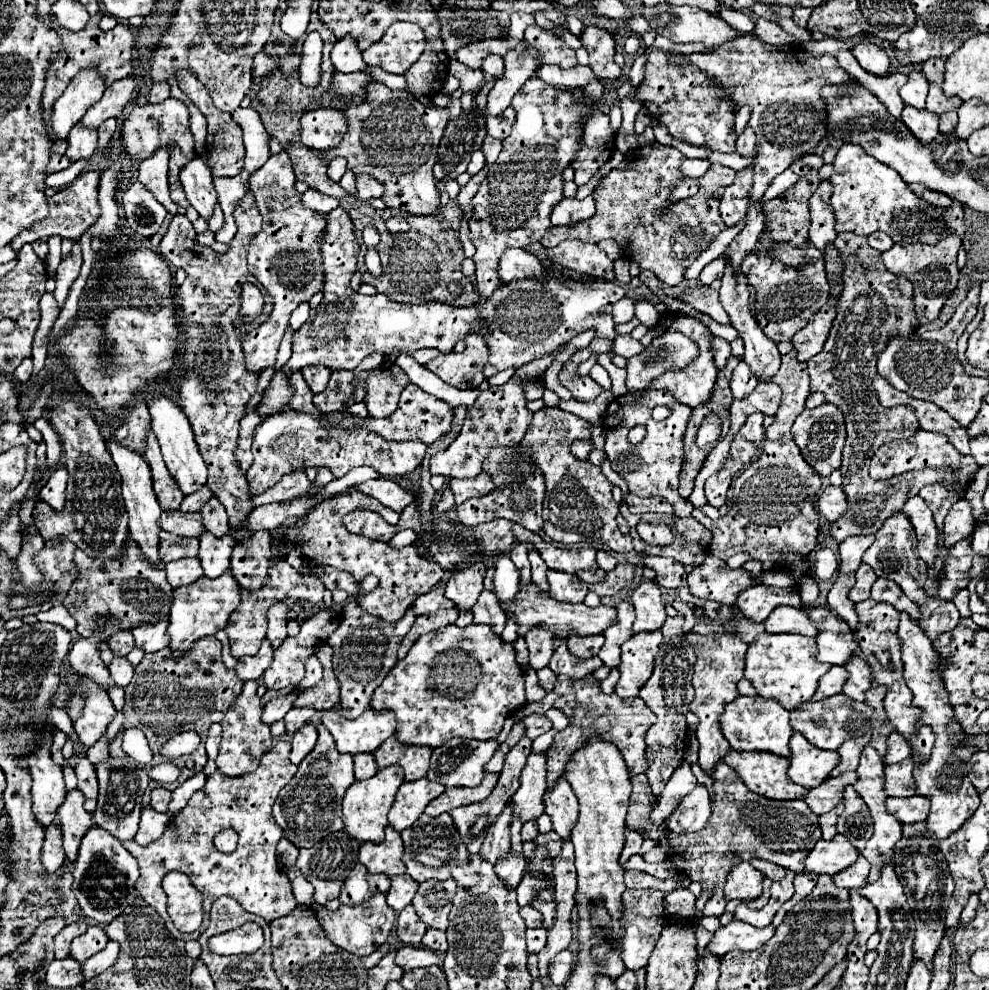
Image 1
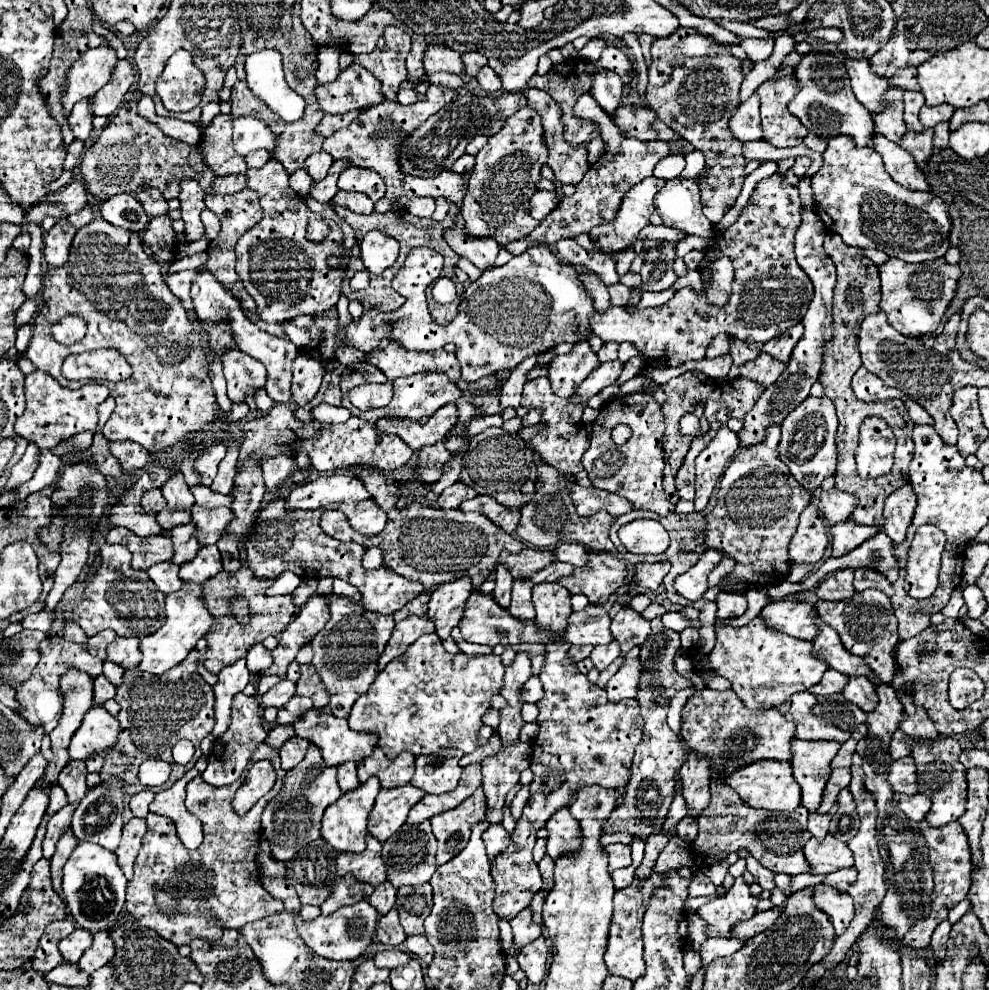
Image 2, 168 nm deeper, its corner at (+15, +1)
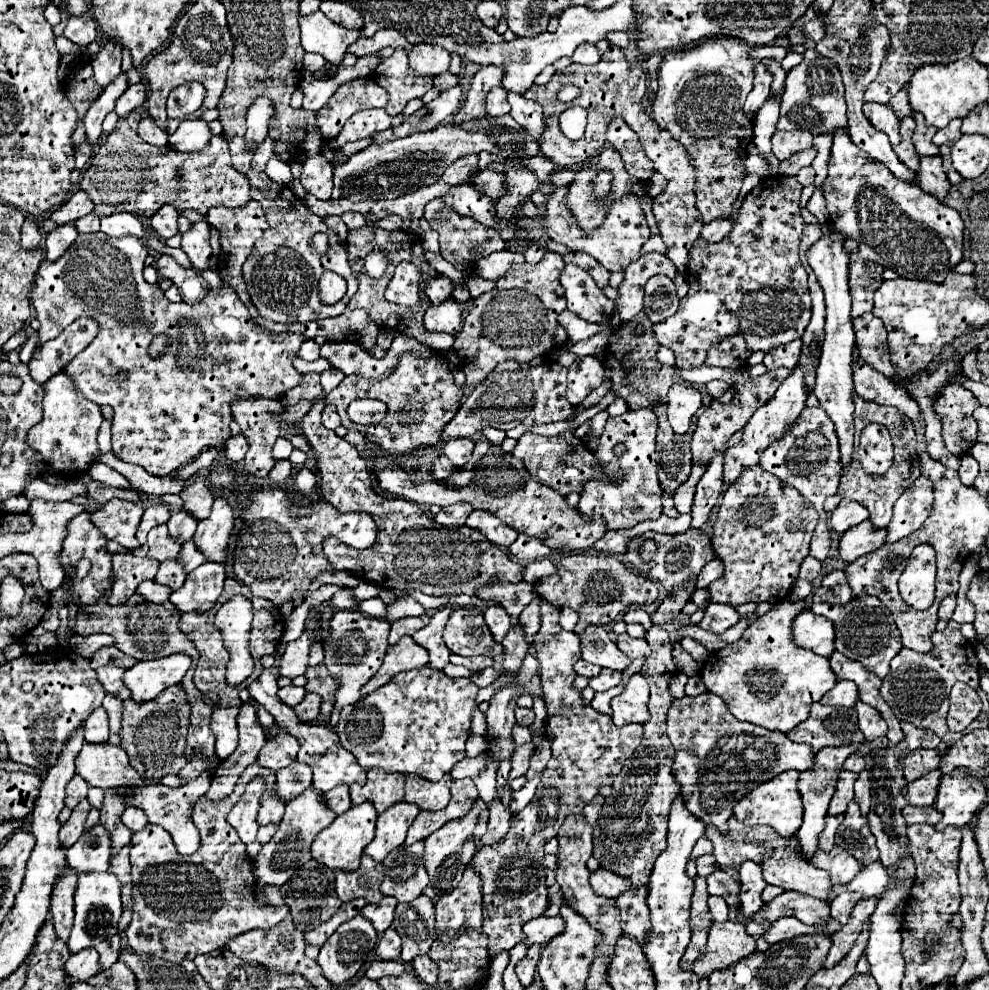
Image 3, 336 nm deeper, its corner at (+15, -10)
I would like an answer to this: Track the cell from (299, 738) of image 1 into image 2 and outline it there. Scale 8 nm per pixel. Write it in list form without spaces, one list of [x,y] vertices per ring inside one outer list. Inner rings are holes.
[[[290,738],[282,748],[280,748],[280,760],[282,760],[282,768],[288,772],[292,770],[296,764],[300,764],[304,760],[304,754],[308,752],[308,740],[304,738]]]

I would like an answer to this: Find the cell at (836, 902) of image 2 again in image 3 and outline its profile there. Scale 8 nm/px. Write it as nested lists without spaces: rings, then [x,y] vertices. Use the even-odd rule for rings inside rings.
[[[784,891],[782,895],[778,895],[770,903],[766,903],[762,907],[762,911],[758,911],[754,915],[754,921],[768,919],[772,923],[772,921],[776,921],[776,919],[780,919],[784,915],[792,915],[792,917],[800,919],[806,925],[826,927],[828,919],[830,919],[830,905],[828,905],[828,901],[808,897],[804,893]]]

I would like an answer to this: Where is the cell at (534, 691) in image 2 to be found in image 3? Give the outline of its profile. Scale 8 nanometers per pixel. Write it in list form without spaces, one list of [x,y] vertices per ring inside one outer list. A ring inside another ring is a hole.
[[[516,707],[516,723],[518,725],[532,725],[534,723],[534,711],[528,707]]]

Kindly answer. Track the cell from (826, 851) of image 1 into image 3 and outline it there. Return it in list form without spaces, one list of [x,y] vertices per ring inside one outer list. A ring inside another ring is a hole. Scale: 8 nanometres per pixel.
[[[834,847],[830,853],[818,849],[812,855],[812,865],[828,871],[832,883],[850,883],[862,869],[862,865],[842,847]]]

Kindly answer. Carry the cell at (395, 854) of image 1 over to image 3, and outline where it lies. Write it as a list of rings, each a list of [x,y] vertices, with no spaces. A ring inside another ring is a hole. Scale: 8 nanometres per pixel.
[[[362,855],[362,865],[356,871],[336,871],[336,895],[344,903],[358,897],[364,897],[368,903],[376,903],[384,897],[378,889],[382,879],[382,863]]]

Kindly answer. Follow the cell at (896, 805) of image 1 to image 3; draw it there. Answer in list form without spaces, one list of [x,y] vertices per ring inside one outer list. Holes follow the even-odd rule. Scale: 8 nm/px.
[[[906,805],[902,809],[902,817],[906,819],[908,825],[914,825],[914,823],[936,825],[940,821],[940,813],[934,807],[912,807],[912,805]]]

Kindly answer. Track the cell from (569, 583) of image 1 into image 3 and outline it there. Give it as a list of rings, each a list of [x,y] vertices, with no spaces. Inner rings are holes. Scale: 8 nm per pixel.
[[[540,599],[540,631],[534,635],[532,647],[536,651],[536,659],[540,663],[540,679],[542,679],[542,691],[546,699],[546,733],[552,737],[552,757],[542,771],[540,785],[536,789],[534,799],[516,815],[512,815],[510,831],[506,833],[504,841],[494,847],[482,847],[474,859],[472,865],[476,865],[476,871],[482,877],[482,889],[484,889],[484,933],[488,933],[488,955],[494,957],[496,953],[504,949],[512,949],[516,943],[522,941],[522,925],[538,915],[544,913],[548,907],[548,889],[544,883],[544,869],[542,869],[542,857],[544,857],[544,843],[548,839],[554,839],[562,821],[568,815],[580,813],[586,803],[590,803],[604,785],[612,785],[616,775],[622,771],[624,763],[636,747],[642,741],[642,725],[640,723],[628,723],[622,727],[616,727],[612,719],[592,707],[588,707],[582,699],[582,693],[574,689],[574,663],[580,659],[580,639],[572,631],[564,631],[558,623],[560,619],[560,607],[552,605],[546,599]]]

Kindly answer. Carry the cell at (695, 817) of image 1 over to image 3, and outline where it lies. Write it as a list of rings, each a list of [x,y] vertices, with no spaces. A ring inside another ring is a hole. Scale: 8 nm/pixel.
[[[642,885],[642,887],[636,887],[636,889],[628,889],[618,897],[622,931],[626,935],[634,937],[638,943],[644,941],[644,933],[648,931],[646,897],[648,897],[648,885]]]

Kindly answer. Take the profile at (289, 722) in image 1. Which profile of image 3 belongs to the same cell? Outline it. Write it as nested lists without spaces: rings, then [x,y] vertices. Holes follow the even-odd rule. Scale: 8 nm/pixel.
[[[306,693],[306,697],[294,707],[294,713],[298,715],[300,721],[314,721],[320,713],[320,697],[316,693]]]

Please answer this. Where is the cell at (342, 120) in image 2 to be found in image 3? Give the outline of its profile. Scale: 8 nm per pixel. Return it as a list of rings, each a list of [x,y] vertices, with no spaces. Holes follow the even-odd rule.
[[[366,109],[366,111],[360,111],[360,113],[352,115],[348,119],[348,123],[340,131],[340,135],[334,137],[328,143],[328,147],[336,149],[336,147],[342,147],[342,145],[352,143],[352,141],[366,139],[366,137],[370,137],[376,131],[384,131],[384,129],[392,127],[390,119],[392,117],[386,113],[386,109]]]

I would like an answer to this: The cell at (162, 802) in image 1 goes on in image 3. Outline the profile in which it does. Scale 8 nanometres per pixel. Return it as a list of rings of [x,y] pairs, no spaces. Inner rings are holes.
[[[128,807],[124,811],[124,815],[122,815],[122,823],[132,831],[140,831],[140,829],[144,829],[148,825],[148,817],[146,817],[146,813],[142,809]]]

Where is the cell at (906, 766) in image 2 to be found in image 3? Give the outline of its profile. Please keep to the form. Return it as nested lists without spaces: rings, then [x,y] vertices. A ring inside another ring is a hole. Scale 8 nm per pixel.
[[[934,769],[930,773],[924,773],[924,777],[910,781],[904,789],[902,795],[908,805],[914,807],[928,807],[936,799],[936,789],[938,789],[938,779],[940,779],[940,769]]]

